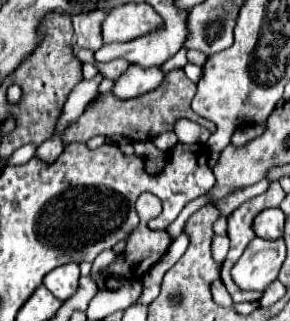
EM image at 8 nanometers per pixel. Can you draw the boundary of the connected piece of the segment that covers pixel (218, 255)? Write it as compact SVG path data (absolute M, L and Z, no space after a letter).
M215 235L213 237L213 259L217 263L223 263L229 251L229 239L225 235Z

